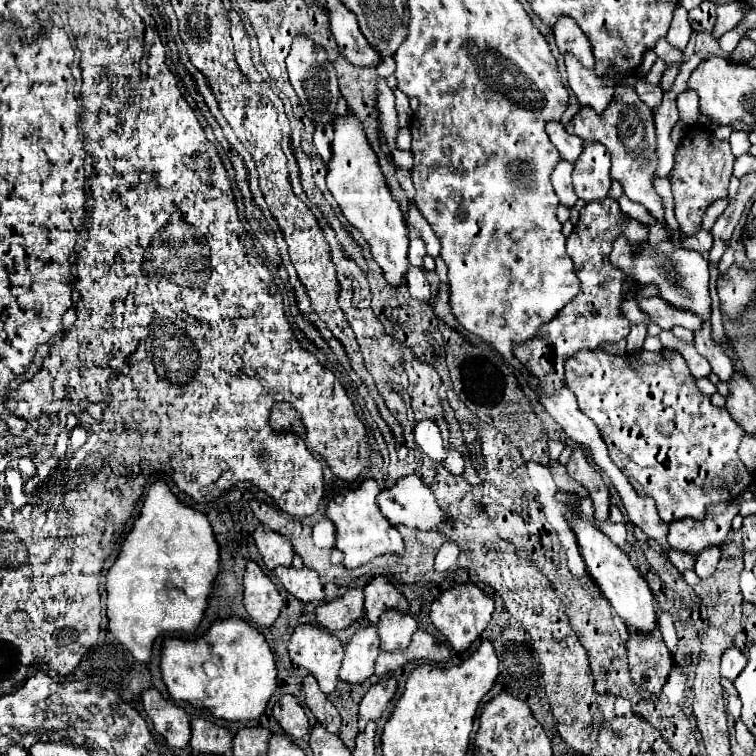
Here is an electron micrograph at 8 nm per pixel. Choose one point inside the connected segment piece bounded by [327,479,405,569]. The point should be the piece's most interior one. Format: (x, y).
(363, 533)

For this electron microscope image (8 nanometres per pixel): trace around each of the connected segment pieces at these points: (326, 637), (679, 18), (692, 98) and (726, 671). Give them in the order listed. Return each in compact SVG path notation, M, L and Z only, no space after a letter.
M299 625L291 635L289 655L293 663L315 675L325 695L335 691L343 661L343 645L335 635L315 625Z
M677 5L669 33L667 33L667 41L671 47L683 51L689 43L689 37L691 37L691 25L687 21L687 9L683 5Z
M693 89L681 93L677 97L677 109L679 109L681 121L687 125L693 125L695 117L699 115L699 95L695 95Z
M727 647L721 657L721 675L733 681L743 671L745 665L747 665L747 657L737 647Z

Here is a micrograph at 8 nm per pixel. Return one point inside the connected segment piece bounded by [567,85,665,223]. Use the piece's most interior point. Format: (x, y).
(626, 128)

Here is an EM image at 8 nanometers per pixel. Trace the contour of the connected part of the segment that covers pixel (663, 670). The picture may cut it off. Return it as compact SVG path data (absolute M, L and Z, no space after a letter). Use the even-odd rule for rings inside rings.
M631 633L627 641L627 653L629 673L635 685L655 695L661 693L673 665L665 643L657 637L651 637L651 641L643 641L643 637L635 637L635 633Z

